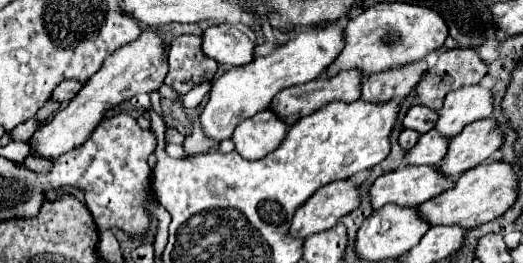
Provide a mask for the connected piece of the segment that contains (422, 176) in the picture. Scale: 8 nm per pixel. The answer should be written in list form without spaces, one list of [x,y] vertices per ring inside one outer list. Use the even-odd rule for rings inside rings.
[[[402,166],[376,178],[370,186],[372,208],[384,204],[418,206],[452,186],[452,178],[442,176],[434,166]]]

